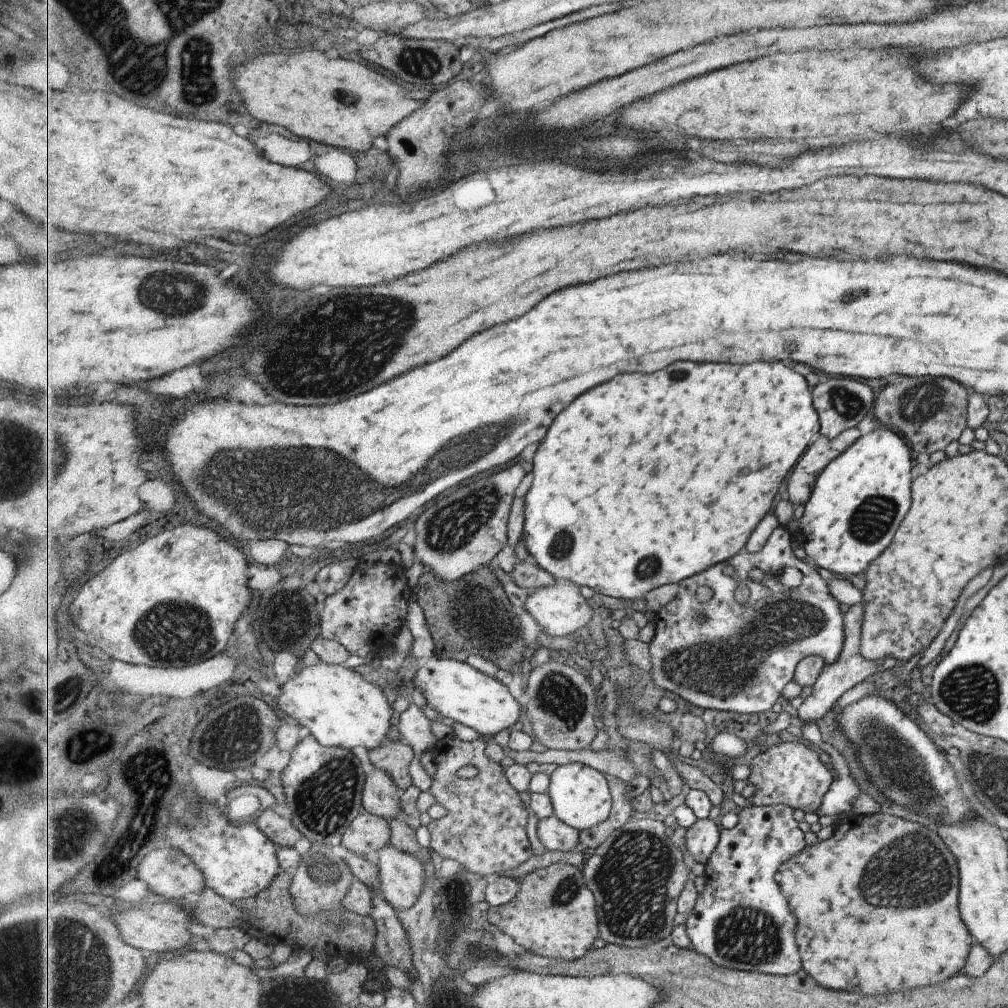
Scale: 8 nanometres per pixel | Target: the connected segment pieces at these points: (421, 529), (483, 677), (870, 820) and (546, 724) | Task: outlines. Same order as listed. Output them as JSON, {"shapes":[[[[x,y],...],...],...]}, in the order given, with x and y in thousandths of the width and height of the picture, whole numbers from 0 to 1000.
{"shapes":[[[[513,459],[496,468],[468,475],[466,480],[446,488],[446,492],[438,492],[431,504],[425,504],[413,517],[414,537],[410,542],[413,557],[449,578],[474,567],[478,563],[489,563],[492,552],[506,538],[506,512],[512,486],[522,476],[522,464],[524,462]]],[[[431,650],[425,660],[412,672],[412,681],[419,683],[425,696],[439,710],[471,723],[476,729],[489,730],[510,720],[518,712],[516,696],[496,673],[478,668],[460,656],[435,653]]],[[[865,807],[860,810],[845,808],[828,818],[827,827],[821,833],[801,839],[794,849],[784,852],[775,859],[774,873],[777,884],[783,890],[785,900],[794,915],[791,928],[792,933],[796,933],[796,952],[800,956],[800,964],[804,964],[804,968],[808,968],[808,972],[812,972],[812,976],[817,980],[826,983],[847,983],[858,987],[876,987],[912,981],[933,976],[948,968],[956,960],[966,933],[959,919],[954,915],[952,903],[950,903],[951,861],[945,845],[932,830],[930,822],[919,821],[909,815],[876,807]]],[[[554,651],[527,665],[523,688],[528,694],[524,710],[530,720],[532,732],[544,743],[579,744],[591,736],[595,724],[591,718],[594,710],[589,679],[564,657]]]]}

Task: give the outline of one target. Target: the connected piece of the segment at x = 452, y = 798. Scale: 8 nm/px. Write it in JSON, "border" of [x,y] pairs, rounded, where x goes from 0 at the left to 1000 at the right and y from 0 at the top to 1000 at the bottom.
{"border":[[[450,728],[433,738],[431,755],[434,766],[427,785],[431,788],[432,795],[442,801],[445,807],[431,813],[425,821],[429,827],[428,840],[439,851],[454,854],[464,870],[476,869],[488,873],[495,867],[518,859],[524,853],[530,853],[530,829],[526,829],[527,798],[522,798],[516,792],[514,783],[504,772],[503,763],[498,762],[498,758],[486,754],[482,748],[484,745],[488,745],[488,740],[476,731],[470,735],[460,735]]]}

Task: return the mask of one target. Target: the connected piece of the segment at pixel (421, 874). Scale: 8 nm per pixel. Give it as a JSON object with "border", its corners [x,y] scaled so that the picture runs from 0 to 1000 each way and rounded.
{"border":[[[393,840],[376,846],[373,852],[379,859],[384,895],[395,905],[413,899],[425,873],[419,854]]]}

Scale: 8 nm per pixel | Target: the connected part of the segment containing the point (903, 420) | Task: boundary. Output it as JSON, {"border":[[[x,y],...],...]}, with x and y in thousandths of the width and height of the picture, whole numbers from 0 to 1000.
{"border":[[[889,373],[889,377],[879,381],[866,396],[865,408],[873,421],[877,421],[901,438],[907,451],[918,448],[923,451],[929,446],[938,446],[942,438],[950,437],[959,424],[962,391],[963,387],[942,375]]]}

